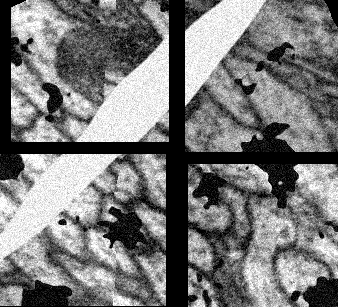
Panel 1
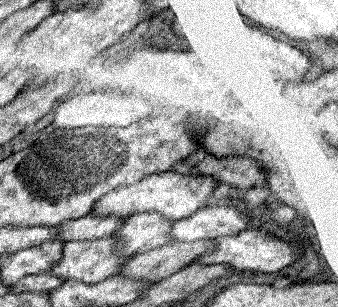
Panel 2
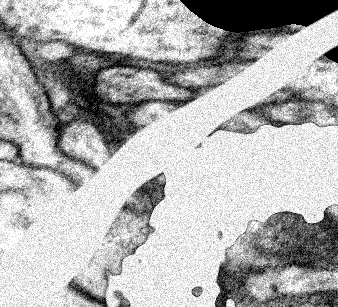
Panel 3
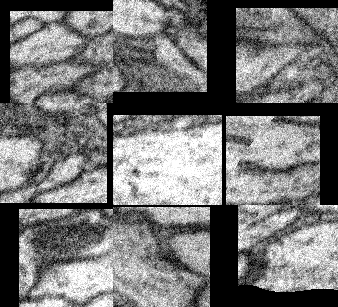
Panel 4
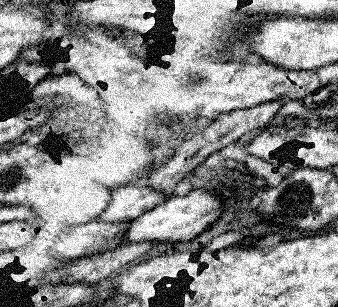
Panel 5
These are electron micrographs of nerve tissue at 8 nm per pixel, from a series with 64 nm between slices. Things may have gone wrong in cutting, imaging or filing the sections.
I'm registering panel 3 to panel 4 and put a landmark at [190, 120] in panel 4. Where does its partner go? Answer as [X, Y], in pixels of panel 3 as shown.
[67, 52]

